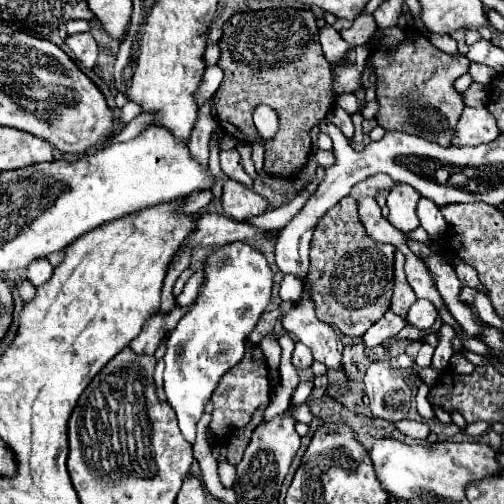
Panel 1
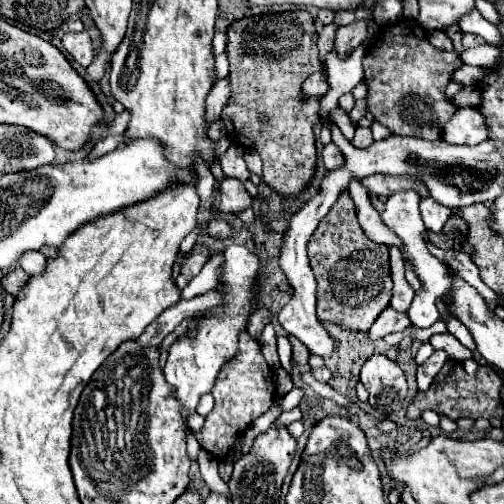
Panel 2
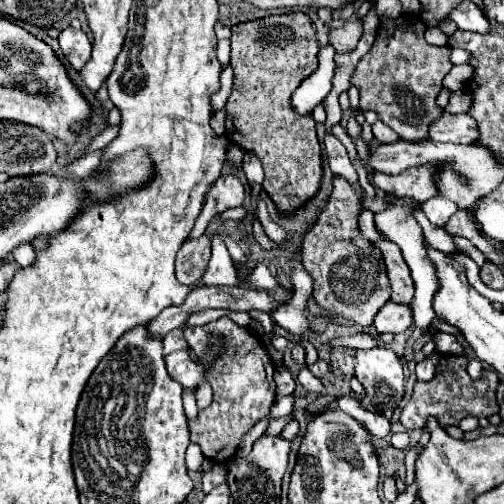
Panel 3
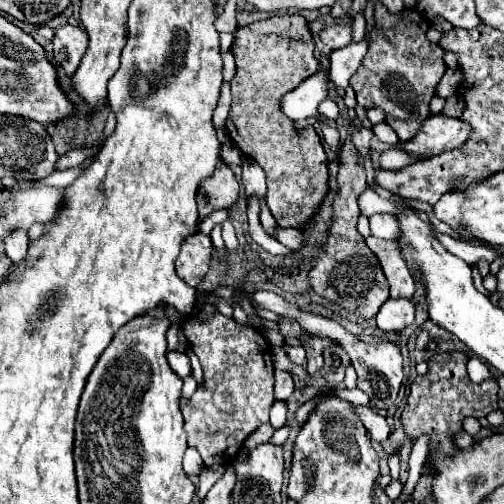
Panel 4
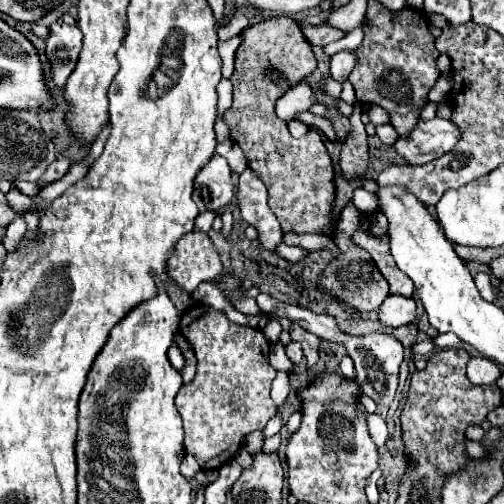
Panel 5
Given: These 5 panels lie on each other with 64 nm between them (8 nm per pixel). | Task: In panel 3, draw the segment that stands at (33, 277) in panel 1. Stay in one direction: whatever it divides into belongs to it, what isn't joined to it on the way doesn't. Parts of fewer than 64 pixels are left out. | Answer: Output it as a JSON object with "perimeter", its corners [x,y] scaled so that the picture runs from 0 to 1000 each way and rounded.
{"perimeter":[[[44,484],[40,492],[32,492],[32,496],[24,500],[24,508],[28,508],[28,516],[32,516],[44,532],[52,532],[56,524],[60,524],[60,528],[67,524],[67,516],[71,516],[71,496],[67,496],[67,488],[60,488],[60,484]]]}

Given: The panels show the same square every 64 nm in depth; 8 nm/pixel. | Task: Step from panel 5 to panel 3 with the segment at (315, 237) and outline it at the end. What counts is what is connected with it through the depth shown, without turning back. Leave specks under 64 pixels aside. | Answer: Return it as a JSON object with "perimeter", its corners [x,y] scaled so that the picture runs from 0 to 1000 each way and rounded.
{"perimeter":[[[512,393],[512,421],[508,421],[508,425],[512,425],[512,437],[516,437],[516,444],[520,444],[520,452],[524,452],[524,460],[528,460],[528,468],[532,468],[536,476],[544,476],[544,480],[552,480],[552,484],[567,476],[563,452],[536,433],[532,413],[528,413],[528,401],[524,401],[520,393]]]}

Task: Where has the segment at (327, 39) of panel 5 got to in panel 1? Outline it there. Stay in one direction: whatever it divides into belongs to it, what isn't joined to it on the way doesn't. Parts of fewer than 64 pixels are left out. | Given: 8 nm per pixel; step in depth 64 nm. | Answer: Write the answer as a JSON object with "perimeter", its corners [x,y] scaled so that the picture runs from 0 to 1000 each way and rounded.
{"perimeter":[[[714,28],[714,32],[702,40],[698,56],[679,60],[675,71],[679,71],[690,87],[698,87],[698,91],[714,91],[714,87],[726,87],[726,83],[742,71],[746,56],[750,56],[750,52],[746,52],[746,40],[742,40],[734,28]]]}

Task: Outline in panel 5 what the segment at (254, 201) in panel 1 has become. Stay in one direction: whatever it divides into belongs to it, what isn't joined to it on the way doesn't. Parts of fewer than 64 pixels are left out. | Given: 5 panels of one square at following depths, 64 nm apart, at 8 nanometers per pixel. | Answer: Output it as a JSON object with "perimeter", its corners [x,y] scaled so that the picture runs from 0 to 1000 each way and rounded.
{"perimeter":[[[421,310],[421,325],[389,349],[385,365],[385,401],[397,421],[409,417],[444,417],[468,385],[460,357],[460,337],[440,310]]]}

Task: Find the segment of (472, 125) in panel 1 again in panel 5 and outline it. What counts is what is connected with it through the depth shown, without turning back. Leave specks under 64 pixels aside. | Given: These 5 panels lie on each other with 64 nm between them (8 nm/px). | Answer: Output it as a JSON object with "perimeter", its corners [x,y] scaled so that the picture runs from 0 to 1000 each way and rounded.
{"perimeter":[[[865,230],[857,238],[833,242],[817,266],[790,274],[782,294],[810,325],[845,325],[893,302],[909,286],[913,262],[917,258],[909,246]]]}

